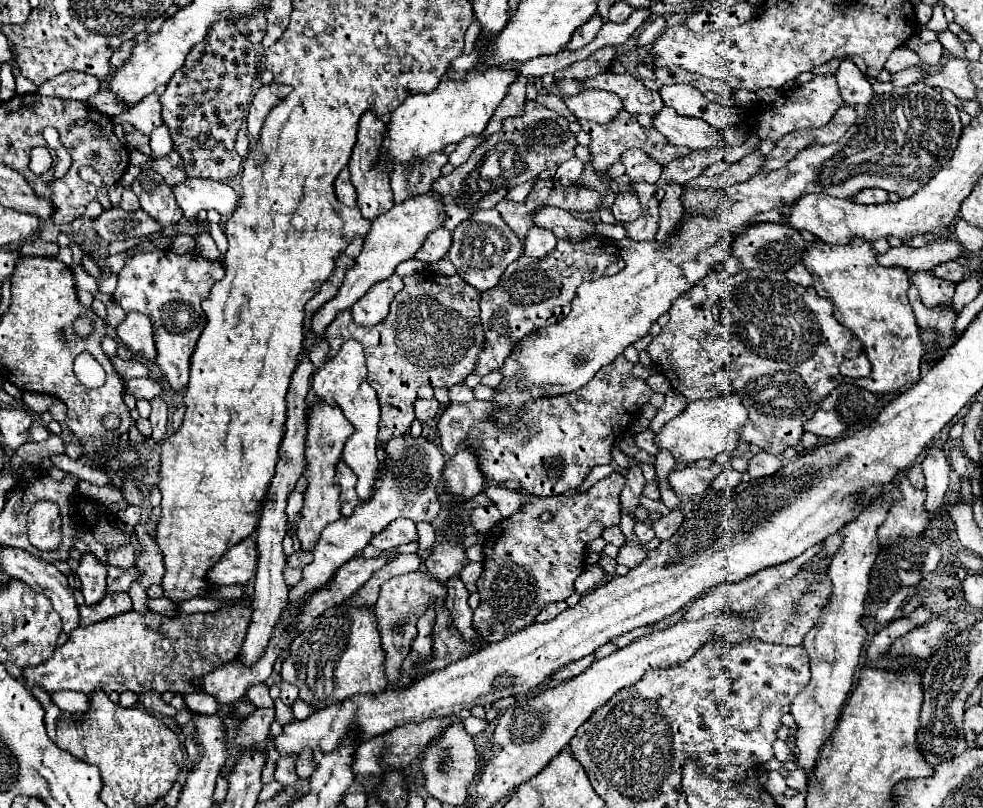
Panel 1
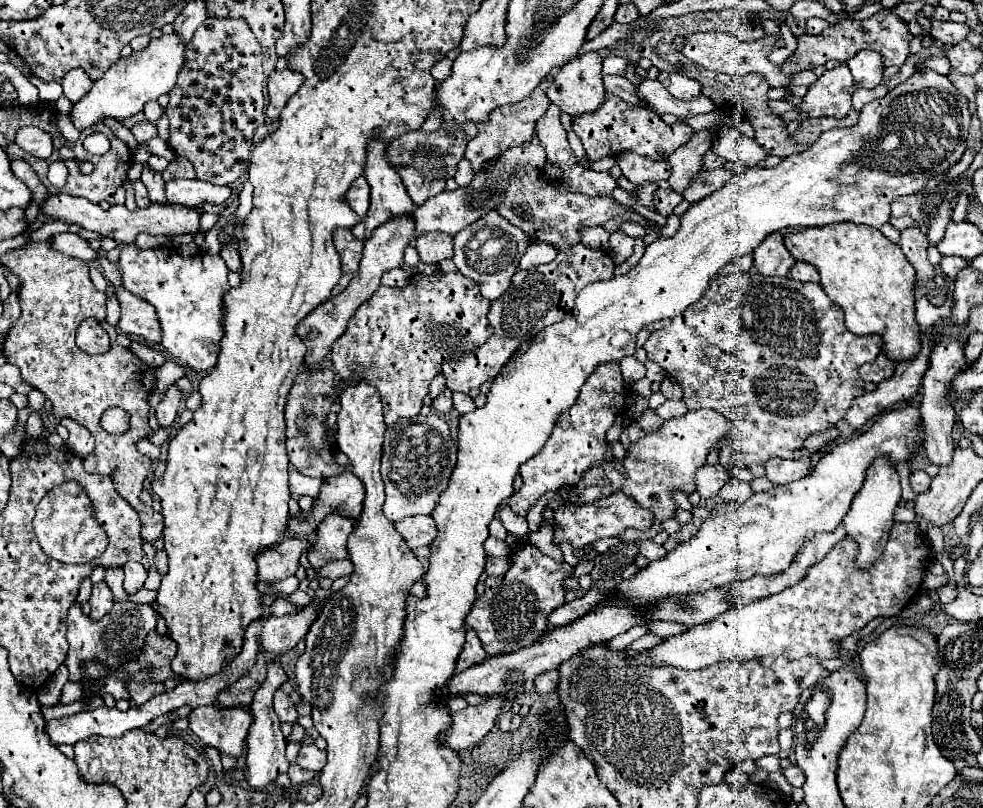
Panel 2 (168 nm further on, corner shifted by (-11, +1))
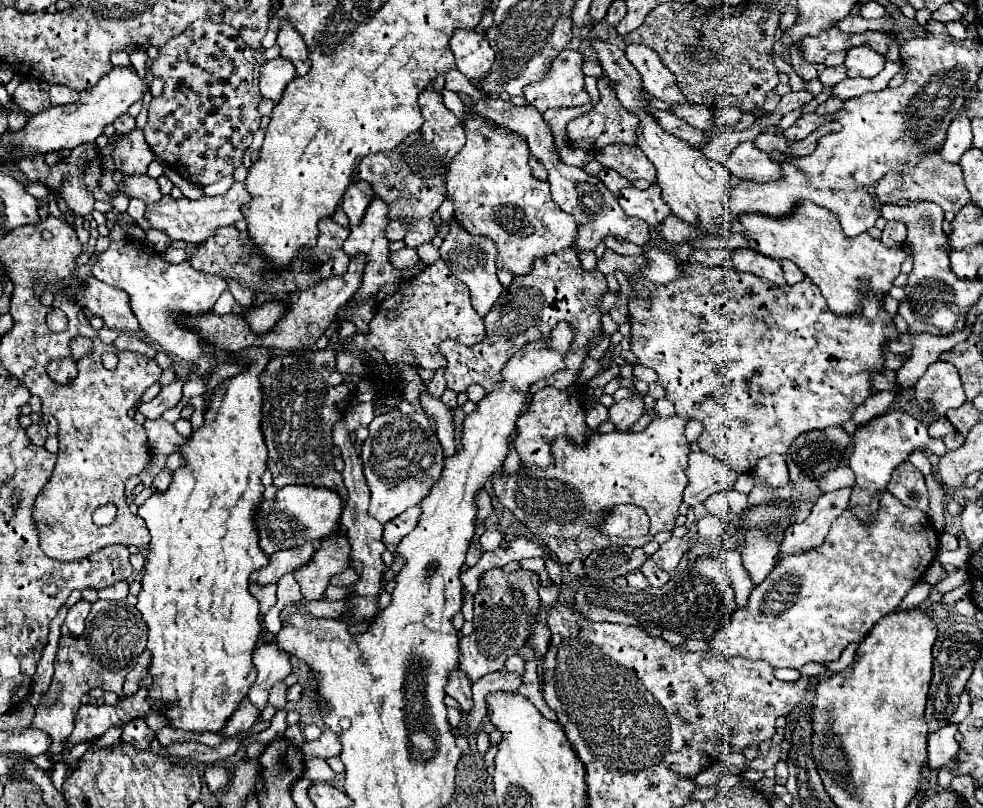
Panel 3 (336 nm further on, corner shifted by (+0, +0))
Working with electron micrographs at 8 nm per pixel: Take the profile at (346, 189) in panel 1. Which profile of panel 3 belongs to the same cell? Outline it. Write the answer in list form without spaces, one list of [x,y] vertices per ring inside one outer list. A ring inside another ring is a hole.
[[[354,181],[346,193],[344,193],[344,201],[342,201],[342,209],[350,219],[350,225],[358,225],[366,207],[370,205],[370,201],[374,199],[374,191],[370,189],[370,185],[362,183],[362,181]]]

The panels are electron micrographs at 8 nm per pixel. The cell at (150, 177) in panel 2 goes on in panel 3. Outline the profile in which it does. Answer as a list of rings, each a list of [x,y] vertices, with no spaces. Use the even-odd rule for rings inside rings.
[[[134,129],[134,133],[128,133],[126,137],[114,135],[112,143],[116,145],[112,159],[116,163],[118,171],[124,171],[128,175],[144,175],[150,161],[154,159],[154,153],[150,145],[146,143],[140,129]]]

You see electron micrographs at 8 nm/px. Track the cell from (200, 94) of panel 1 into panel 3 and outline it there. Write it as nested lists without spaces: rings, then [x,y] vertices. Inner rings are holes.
[[[194,21],[194,23],[190,23],[178,37],[172,37],[172,39],[162,47],[162,53],[160,53],[158,61],[152,63],[152,73],[154,73],[154,77],[156,77],[156,75],[164,77],[166,85],[164,85],[162,97],[152,99],[152,103],[150,103],[150,107],[148,107],[148,123],[146,123],[146,127],[144,127],[144,137],[146,137],[148,145],[150,145],[150,149],[152,149],[156,155],[160,155],[170,169],[174,169],[174,171],[180,173],[186,181],[190,181],[190,183],[194,183],[194,185],[200,185],[200,187],[206,187],[206,185],[210,185],[210,183],[220,181],[220,179],[226,177],[226,175],[232,175],[232,173],[234,173],[234,167],[242,163],[244,149],[252,143],[252,135],[254,135],[256,129],[260,127],[260,113],[256,111],[256,107],[258,107],[258,103],[260,103],[260,91],[258,91],[258,87],[256,87],[256,83],[254,83],[254,55],[252,55],[252,49],[246,45],[246,41],[240,37],[240,33],[238,33],[234,27],[226,25],[226,23]]]

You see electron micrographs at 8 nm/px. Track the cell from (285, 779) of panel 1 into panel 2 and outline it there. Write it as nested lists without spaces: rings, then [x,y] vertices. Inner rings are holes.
[[[301,744],[301,750],[297,754],[297,764],[305,770],[319,772],[325,766],[325,750],[319,750],[315,744]]]

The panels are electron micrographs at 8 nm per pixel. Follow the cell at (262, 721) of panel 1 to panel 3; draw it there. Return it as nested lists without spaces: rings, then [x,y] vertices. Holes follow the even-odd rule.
[[[282,681],[278,685],[274,685],[274,689],[270,689],[268,703],[274,705],[276,709],[284,709],[286,707],[286,685]]]

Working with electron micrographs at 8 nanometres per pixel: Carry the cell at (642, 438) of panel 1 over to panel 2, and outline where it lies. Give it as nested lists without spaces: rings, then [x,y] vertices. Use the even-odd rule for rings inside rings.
[[[645,410],[645,412],[641,414],[641,418],[639,418],[639,424],[641,424],[641,428],[643,428],[647,434],[653,432],[653,430],[657,430],[657,428],[661,426],[661,422],[663,422],[663,418],[657,416],[653,410]]]

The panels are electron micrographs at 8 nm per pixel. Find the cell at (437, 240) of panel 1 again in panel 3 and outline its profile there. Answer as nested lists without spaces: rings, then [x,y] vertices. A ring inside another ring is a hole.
[[[404,247],[404,249],[400,249],[398,253],[392,253],[390,261],[392,261],[392,265],[394,265],[396,269],[410,269],[410,267],[414,267],[416,263],[420,263],[420,257],[418,257],[418,251],[416,251],[416,249]]]

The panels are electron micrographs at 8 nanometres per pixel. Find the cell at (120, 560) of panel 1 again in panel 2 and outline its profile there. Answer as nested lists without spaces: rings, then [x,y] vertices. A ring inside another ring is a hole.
[[[127,562],[123,566],[123,572],[125,572],[123,588],[127,594],[135,594],[143,586],[143,582],[147,580],[147,570],[143,568],[141,562]]]

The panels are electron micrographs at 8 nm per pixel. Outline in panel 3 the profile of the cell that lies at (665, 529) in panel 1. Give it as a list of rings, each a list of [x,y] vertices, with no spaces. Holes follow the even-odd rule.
[[[670,537],[666,543],[660,545],[660,549],[652,555],[652,559],[656,561],[658,567],[662,567],[664,571],[674,571],[678,567],[678,563],[682,561],[684,553],[688,549],[686,539],[678,539],[678,537]]]

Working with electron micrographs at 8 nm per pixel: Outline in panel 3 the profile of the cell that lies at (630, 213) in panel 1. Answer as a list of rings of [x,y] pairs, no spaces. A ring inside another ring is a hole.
[[[474,111],[464,113],[462,125],[466,131],[466,145],[452,157],[446,175],[446,189],[454,199],[454,219],[470,233],[486,235],[498,245],[498,269],[510,269],[514,275],[524,275],[530,273],[530,265],[536,257],[574,247],[574,241],[578,237],[578,223],[570,213],[564,213],[552,201],[548,181],[538,181],[532,177],[528,167],[528,143],[518,133],[506,127],[498,127]]]

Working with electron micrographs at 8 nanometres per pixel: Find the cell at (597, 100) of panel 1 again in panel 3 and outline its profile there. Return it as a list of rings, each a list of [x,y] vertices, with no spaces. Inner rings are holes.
[[[564,49],[554,59],[548,77],[544,77],[538,85],[526,87],[526,101],[534,105],[540,113],[556,107],[578,107],[590,101],[590,95],[584,85],[584,55],[578,51]]]

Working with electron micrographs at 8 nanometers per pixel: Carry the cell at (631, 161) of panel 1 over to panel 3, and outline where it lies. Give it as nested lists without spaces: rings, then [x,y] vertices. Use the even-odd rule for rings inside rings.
[[[608,145],[596,153],[596,159],[606,167],[614,169],[628,181],[646,179],[656,183],[656,169],[650,165],[650,159],[642,153],[642,149],[634,149],[630,145]]]

